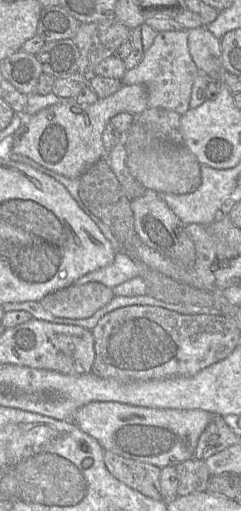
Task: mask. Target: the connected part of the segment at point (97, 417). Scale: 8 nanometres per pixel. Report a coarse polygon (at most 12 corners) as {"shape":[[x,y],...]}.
{"shape":[[90,402],[72,421],[160,469],[192,459],[213,414]]}

